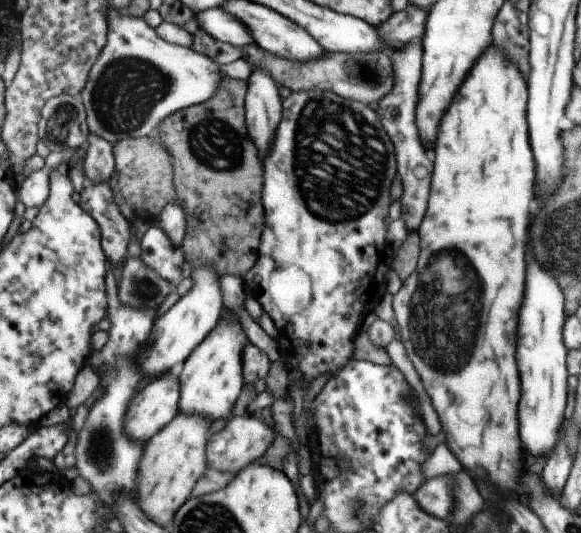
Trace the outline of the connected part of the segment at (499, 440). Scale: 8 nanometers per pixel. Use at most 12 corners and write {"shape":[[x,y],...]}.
{"shape":[[489,46],[441,118],[397,332],[459,462],[517,490],[535,162]]}

